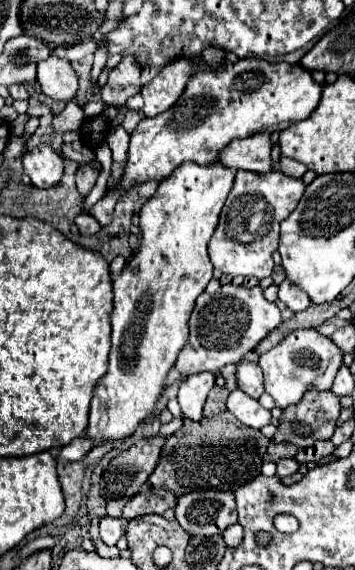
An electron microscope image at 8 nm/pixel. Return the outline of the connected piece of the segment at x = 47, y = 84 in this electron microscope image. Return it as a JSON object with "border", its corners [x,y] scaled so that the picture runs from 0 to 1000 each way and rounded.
{"border":[[[138,98],[104,116],[104,140],[115,144],[121,165],[149,175],[206,175],[223,154],[217,130],[189,105],[161,98]]]}

